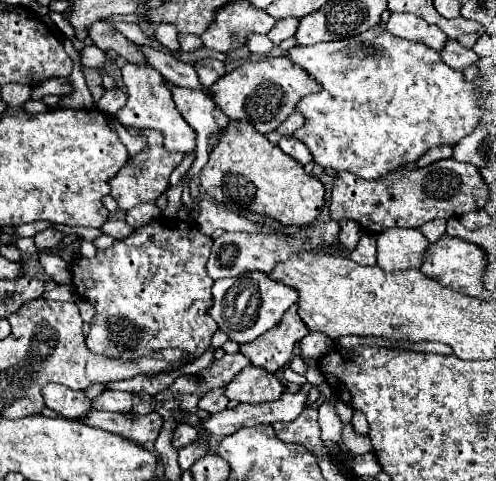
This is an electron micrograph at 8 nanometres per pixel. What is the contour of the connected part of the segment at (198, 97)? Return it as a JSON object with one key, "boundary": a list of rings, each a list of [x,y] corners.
{"boundary":[[[173,86],[173,100],[181,116],[197,132],[197,162],[207,164],[209,140],[223,132],[215,120],[215,102],[203,90],[187,90],[181,86]]]}

